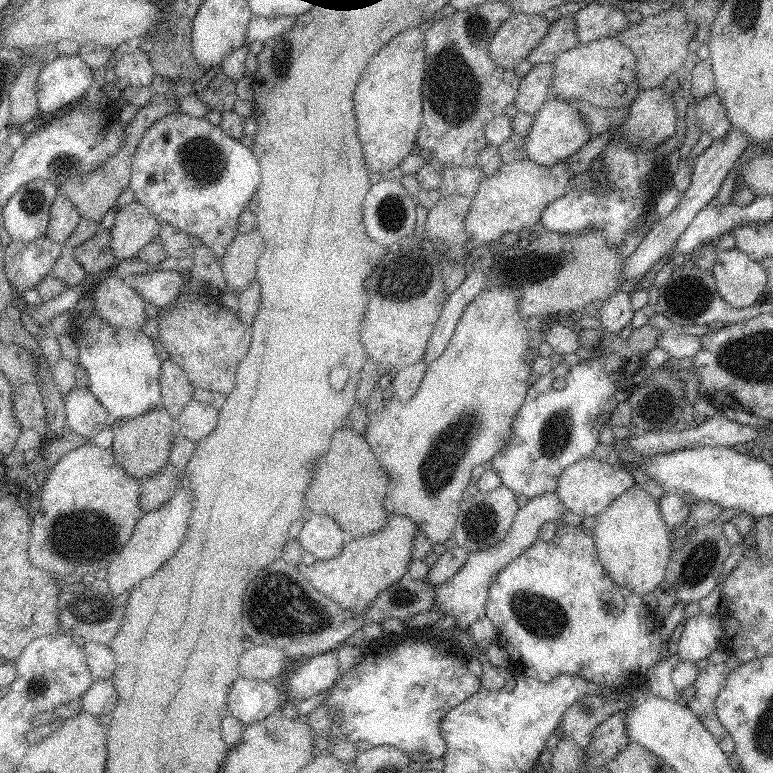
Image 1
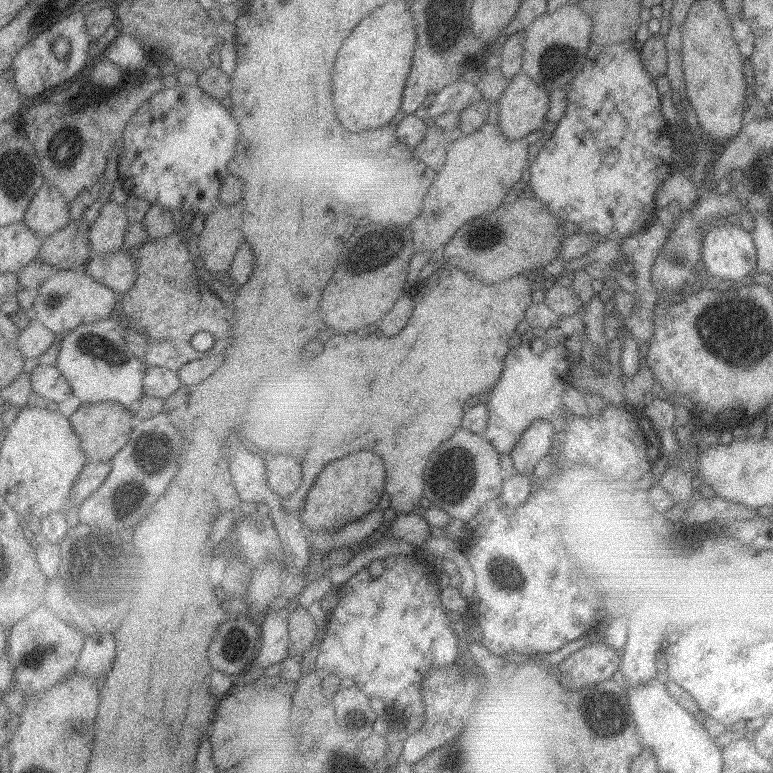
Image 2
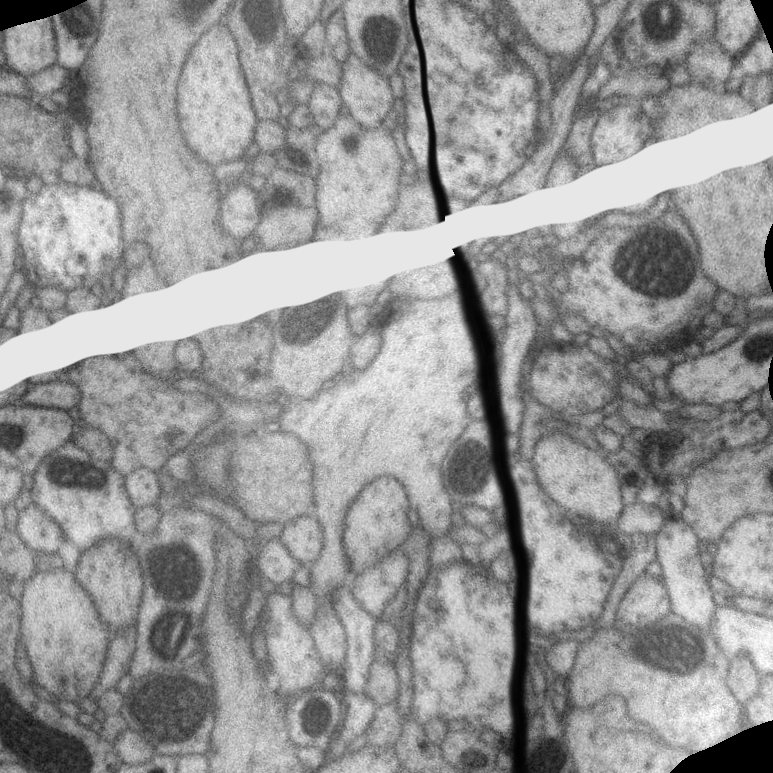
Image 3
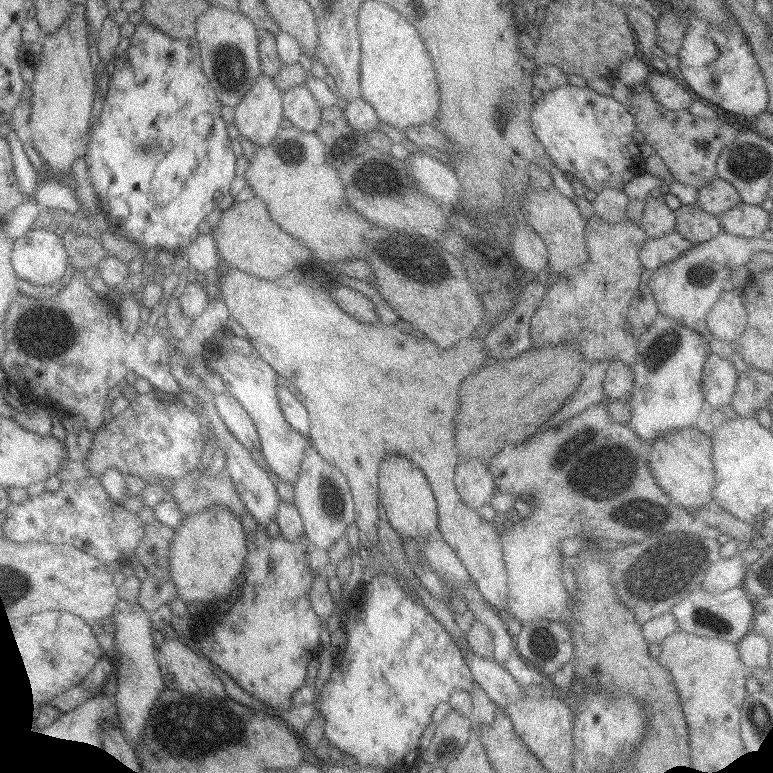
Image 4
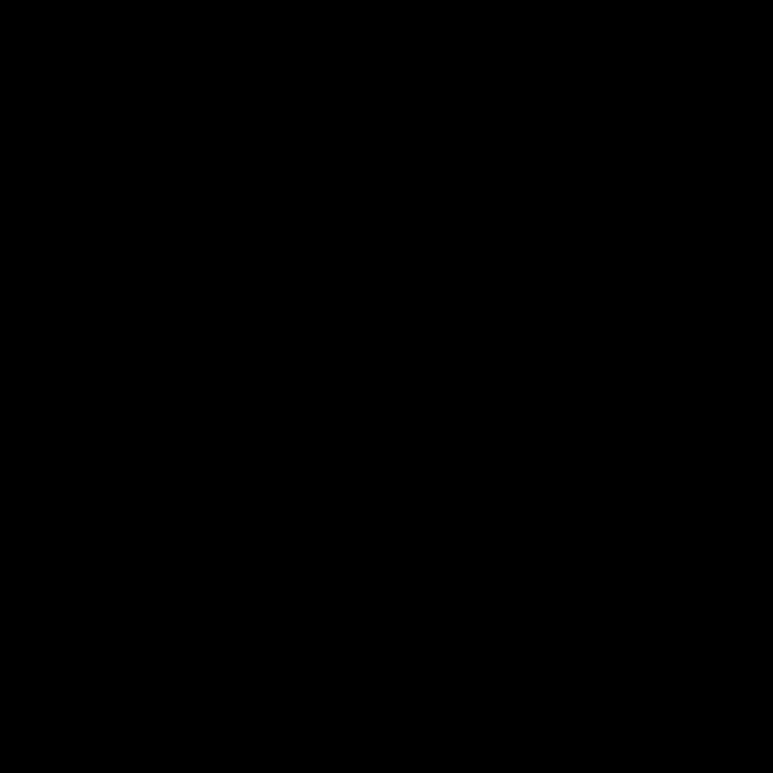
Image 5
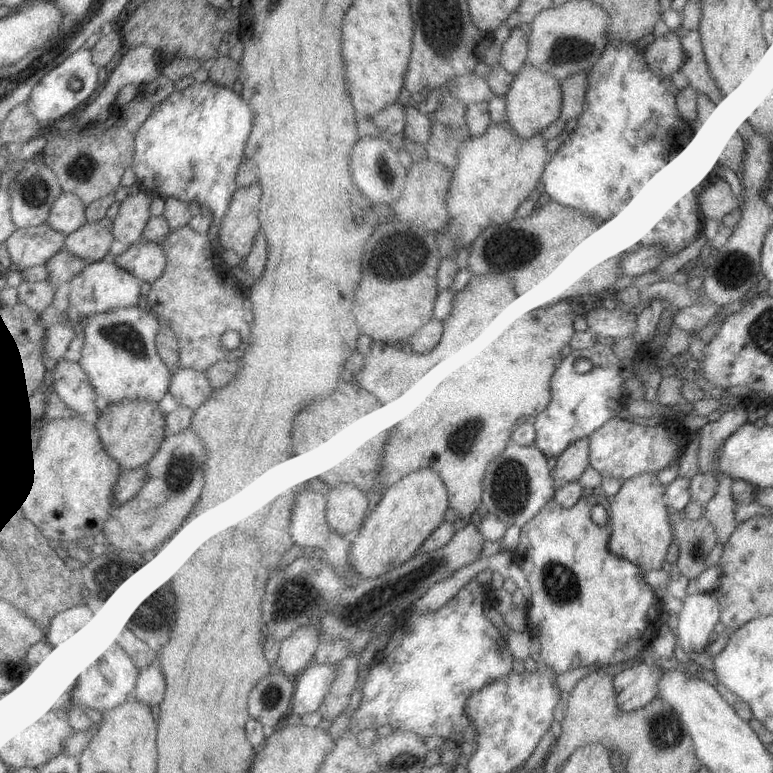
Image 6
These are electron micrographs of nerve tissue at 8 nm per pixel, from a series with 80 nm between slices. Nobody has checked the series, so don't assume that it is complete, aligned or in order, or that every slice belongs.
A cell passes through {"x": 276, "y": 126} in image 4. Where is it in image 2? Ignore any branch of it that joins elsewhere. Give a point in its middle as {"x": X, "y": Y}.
{"x": 523, "y": 108}

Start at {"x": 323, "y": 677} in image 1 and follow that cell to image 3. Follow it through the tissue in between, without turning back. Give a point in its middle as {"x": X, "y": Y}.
{"x": 362, "y": 708}

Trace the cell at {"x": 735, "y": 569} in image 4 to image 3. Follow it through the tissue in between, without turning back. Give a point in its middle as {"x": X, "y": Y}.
{"x": 134, "y": 749}

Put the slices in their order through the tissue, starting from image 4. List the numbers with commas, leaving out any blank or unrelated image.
4, 3, 2, 6, 1

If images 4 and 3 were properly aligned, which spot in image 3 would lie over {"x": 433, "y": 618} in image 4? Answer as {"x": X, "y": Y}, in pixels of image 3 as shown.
{"x": 416, "y": 630}

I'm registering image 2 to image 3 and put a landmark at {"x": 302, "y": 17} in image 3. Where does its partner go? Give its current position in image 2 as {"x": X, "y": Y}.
{"x": 480, "y": 30}

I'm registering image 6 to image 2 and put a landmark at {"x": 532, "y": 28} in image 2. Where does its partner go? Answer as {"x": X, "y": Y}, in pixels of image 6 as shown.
{"x": 530, "y": 24}

